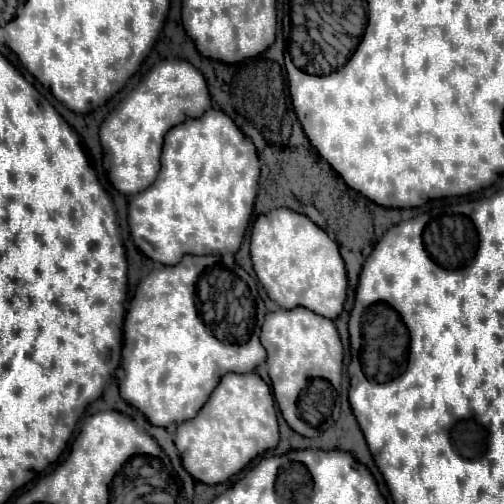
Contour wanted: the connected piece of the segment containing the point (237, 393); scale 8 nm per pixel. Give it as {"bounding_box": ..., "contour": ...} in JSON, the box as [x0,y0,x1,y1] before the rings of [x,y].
{"bounding_box":[174,374,278,484],"contour":[[[226,374],[222,376],[220,384],[216,390],[210,394],[210,400],[202,406],[202,410],[192,418],[176,426],[174,434],[174,444],[182,456],[184,468],[200,482],[204,484],[220,484],[228,480],[232,474],[240,472],[252,458],[258,454],[274,448],[278,444],[278,418],[276,418],[276,408],[274,408],[274,398],[268,388],[268,384],[256,374]]]}

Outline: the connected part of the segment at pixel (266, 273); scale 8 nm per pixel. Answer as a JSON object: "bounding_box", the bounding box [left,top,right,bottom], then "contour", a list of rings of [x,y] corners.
{"bounding_box":[250,208,348,320],"contour":[[[276,208],[260,216],[252,228],[250,256],[258,280],[278,306],[290,310],[304,304],[304,308],[330,320],[342,312],[348,290],[344,260],[338,244],[308,216],[290,208]]]}

